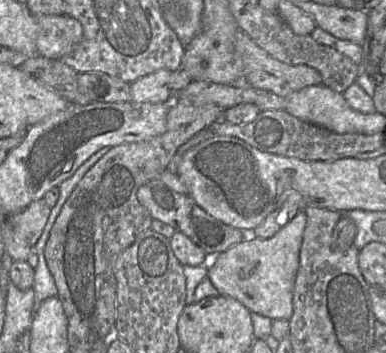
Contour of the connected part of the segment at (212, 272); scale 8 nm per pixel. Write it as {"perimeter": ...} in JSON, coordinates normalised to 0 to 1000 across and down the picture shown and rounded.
{"perimeter":[[[777,595],[705,671],[630,680],[567,717],[539,768],[539,788],[549,807],[570,836],[614,850],[648,884],[702,907],[749,907],[759,884],[759,816],[790,640],[793,606]]]}

